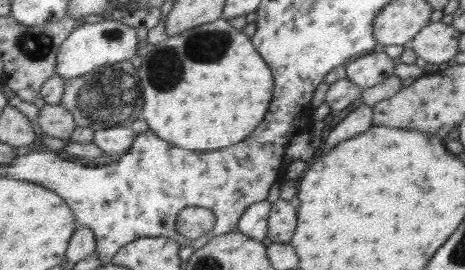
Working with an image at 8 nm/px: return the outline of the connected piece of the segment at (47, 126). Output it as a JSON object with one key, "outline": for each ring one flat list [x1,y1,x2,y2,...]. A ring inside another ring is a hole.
{"outline":[[45,104,38,113,38,126,48,136,68,141,77,124,73,114,63,106]]}

